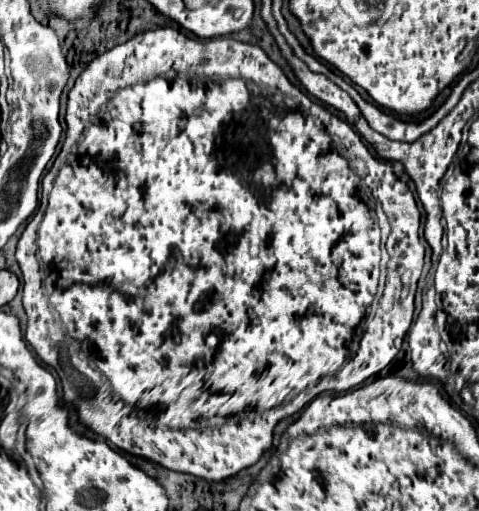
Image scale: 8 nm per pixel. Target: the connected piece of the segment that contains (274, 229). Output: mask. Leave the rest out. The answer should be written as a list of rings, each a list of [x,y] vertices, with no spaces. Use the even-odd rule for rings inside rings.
[[[158,28],[158,30],[150,30],[150,32],[144,32],[144,34],[138,34],[138,36],[134,36],[134,38],[132,38],[132,40],[128,40],[128,42],[124,42],[124,44],[120,44],[120,46],[114,46],[114,48],[112,48],[112,50],[108,50],[108,52],[104,52],[104,54],[100,54],[100,56],[96,56],[96,58],[94,58],[94,60],[92,60],[92,62],[90,62],[90,64],[88,64],[88,66],[86,66],[86,70],[84,70],[84,72],[82,72],[82,74],[80,74],[80,76],[78,76],[78,78],[76,78],[76,82],[74,82],[74,86],[72,86],[72,90],[70,90],[70,92],[68,92],[68,108],[66,108],[66,138],[64,138],[64,144],[62,144],[62,148],[60,148],[60,152],[58,152],[58,156],[56,156],[56,158],[54,158],[54,164],[52,164],[52,168],[50,168],[50,170],[48,170],[48,171],[47,171],[47,172],[54,172],[54,176],[52,176],[52,175],[48,175],[48,174],[46,174],[46,175],[44,175],[44,176],[43,176],[43,178],[42,178],[42,180],[41,180],[41,197],[40,197],[40,200],[39,200],[39,205],[38,205],[38,208],[37,208],[37,210],[36,210],[36,211],[35,211],[35,213],[34,213],[34,214],[33,214],[33,215],[32,215],[32,216],[31,216],[31,218],[30,218],[30,222],[28,222],[28,226],[26,226],[26,228],[24,228],[24,232],[22,232],[22,236],[20,236],[20,240],[18,240],[18,246],[16,246],[16,262],[18,262],[18,266],[20,266],[20,270],[22,270],[22,278],[24,278],[24,294],[22,294],[22,304],[24,304],[24,310],[26,310],[26,316],[28,316],[28,324],[26,324],[26,340],[28,340],[28,344],[30,344],[30,346],[32,346],[32,348],[34,348],[34,352],[36,352],[36,354],[38,354],[38,356],[40,356],[40,358],[42,358],[42,362],[46,362],[46,364],[48,364],[48,366],[54,366],[54,370],[56,370],[56,372],[58,372],[58,376],[60,376],[60,380],[62,380],[62,390],[64,390],[64,402],[70,402],[70,404],[72,404],[72,406],[74,406],[74,408],[76,408],[76,412],[78,412],[78,420],[80,420],[80,424],[82,424],[82,426],[84,426],[84,428],[88,428],[88,430],[90,430],[90,432],[94,432],[94,434],[96,434],[96,436],[102,436],[102,438],[104,438],[104,440],[106,440],[106,444],[108,444],[108,446],[116,446],[116,448],[118,448],[118,450],[122,450],[122,452],[126,452],[126,454],[132,454],[132,456],[138,456],[138,458],[144,458],[144,460],[152,460],[152,462],[156,462],[156,464],[160,464],[160,466],[164,466],[164,468],[168,468],[168,470],[174,470],[174,472],[182,472],[182,474],[192,474],[192,476],[196,476],[196,478],[202,478],[202,480],[208,480],[208,482],[222,482],[222,480],[226,480],[226,478],[230,478],[230,476],[236,476],[236,474],[238,474],[238,472],[240,472],[240,470],[244,470],[244,468],[248,468],[248,466],[252,466],[252,464],[256,464],[256,462],[258,462],[258,460],[260,460],[260,456],[262,456],[262,454],[264,454],[264,452],[266,452],[266,450],[270,450],[270,446],[272,446],[272,432],[274,432],[274,426],[276,426],[276,424],[278,424],[278,422],[280,422],[280,420],[284,420],[284,418],[288,418],[288,416],[292,416],[292,414],[296,414],[296,412],[298,412],[298,410],[302,410],[302,408],[304,408],[304,406],[306,406],[306,404],[308,404],[308,402],[312,402],[312,400],[314,400],[314,398],[316,398],[316,396],[318,396],[318,394],[322,394],[322,392],[336,392],[336,394],[340,394],[340,392],[348,392],[348,390],[352,390],[352,388],[358,388],[358,386],[360,386],[360,384],[364,384],[364,382],[366,382],[366,380],[368,380],[368,378],[370,378],[370,376],[374,376],[374,374],[378,374],[378,372],[380,372],[380,370],[382,370],[382,368],[386,368],[386,366],[388,366],[388,364],[390,364],[390,362],[392,362],[392,360],[394,360],[394,358],[396,358],[396,354],[398,354],[398,352],[400,352],[400,348],[402,348],[402,340],[404,340],[404,336],[406,336],[406,332],[408,332],[408,330],[410,330],[410,324],[412,324],[412,316],[414,316],[414,296],[416,296],[416,288],[418,288],[418,280],[420,280],[420,276],[422,276],[422,270],[423,270],[423,268],[424,268],[424,257],[425,257],[425,247],[424,247],[424,244],[423,244],[423,243],[422,243],[422,240],[420,240],[420,230],[419,230],[419,229],[418,229],[418,228],[420,228],[420,224],[421,224],[421,223],[420,223],[420,218],[421,218],[421,213],[420,213],[420,211],[419,211],[419,210],[418,210],[418,208],[416,208],[416,202],[414,202],[414,196],[412,196],[412,192],[410,192],[410,188],[408,188],[408,184],[404,184],[404,182],[402,182],[402,180],[400,180],[400,178],[398,178],[398,176],[394,176],[394,174],[396,174],[396,172],[394,172],[394,170],[396,170],[396,168],[394,168],[394,164],[392,164],[392,162],[386,162],[386,160],[380,160],[380,162],[378,162],[378,160],[376,160],[376,158],[374,158],[374,155],[373,155],[373,154],[371,154],[371,153],[370,153],[370,152],[368,152],[368,148],[366,148],[366,146],[364,146],[364,142],[362,142],[362,140],[360,140],[360,136],[358,136],[358,134],[356,134],[356,130],[354,130],[354,128],[352,128],[352,126],[350,126],[350,124],[348,124],[348,122],[344,122],[344,120],[340,120],[340,118],[338,118],[338,116],[336,116],[336,114],[332,114],[332,112],[330,112],[330,110],[326,110],[326,108],[324,108],[324,106],[320,106],[320,104],[314,104],[314,102],[312,102],[312,100],[310,100],[310,98],[308,98],[308,96],[306,96],[306,94],[304,94],[304,92],[302,92],[302,90],[300,90],[300,88],[298,88],[298,86],[294,86],[294,84],[292,84],[292,82],[290,82],[290,80],[288,80],[288,76],[286,76],[286,74],[284,74],[284,70],[282,70],[282,68],[280,68],[280,66],[278,66],[278,64],[276,64],[276,62],[272,62],[272,60],[270,60],[270,58],[268,58],[268,56],[266,56],[266,52],[264,52],[264,50],[262,50],[262,48],[260,48],[260,46],[254,46],[254,44],[246,44],[246,42],[238,42],[238,40],[232,40],[232,38],[214,38],[214,40],[208,40],[208,42],[202,42],[202,40],[192,40],[192,38],[188,38],[188,36],[186,36],[186,34],[182,34],[182,32],[180,32],[180,30],[176,30],[176,28]],[[376,206],[380,206],[380,207],[381,207],[381,208],[382,208],[382,210],[383,210],[383,212],[384,212],[384,213],[385,213],[385,215],[386,215],[386,217],[387,217],[387,221],[388,221],[388,223],[389,223],[389,225],[390,225],[390,233],[389,233],[389,235],[388,235],[388,238],[387,238],[387,240],[386,240],[386,242],[385,242],[385,244],[382,244],[382,242],[381,242],[381,240],[382,240],[382,237],[381,237],[381,230],[380,230],[380,226],[379,226],[379,225],[378,225],[378,216],[376,216],[376,212],[374,212],[374,208],[375,208],[375,207],[376,207]],[[383,269],[384,269],[384,270],[385,270],[385,271],[386,271],[386,273],[387,273],[387,276],[386,276],[386,280],[385,280],[385,285],[384,285],[384,288],[383,288],[383,292],[382,292],[382,293],[381,293],[381,295],[380,295],[380,296],[377,296],[377,292],[378,292],[378,286],[379,286],[379,282],[380,282],[380,280],[381,280],[381,273],[382,273],[382,272],[383,272]],[[376,298],[378,298],[378,303],[377,303],[377,304],[378,304],[378,309],[377,309],[377,310],[376,310],[376,312],[375,312],[375,314],[374,314],[374,315],[373,315],[373,316],[372,316],[372,302],[374,302],[374,300],[375,300],[375,299],[376,299]],[[364,330],[366,330],[366,348],[360,348],[360,346],[358,346],[358,342],[360,342],[360,338],[362,338],[362,334],[364,334]]]

